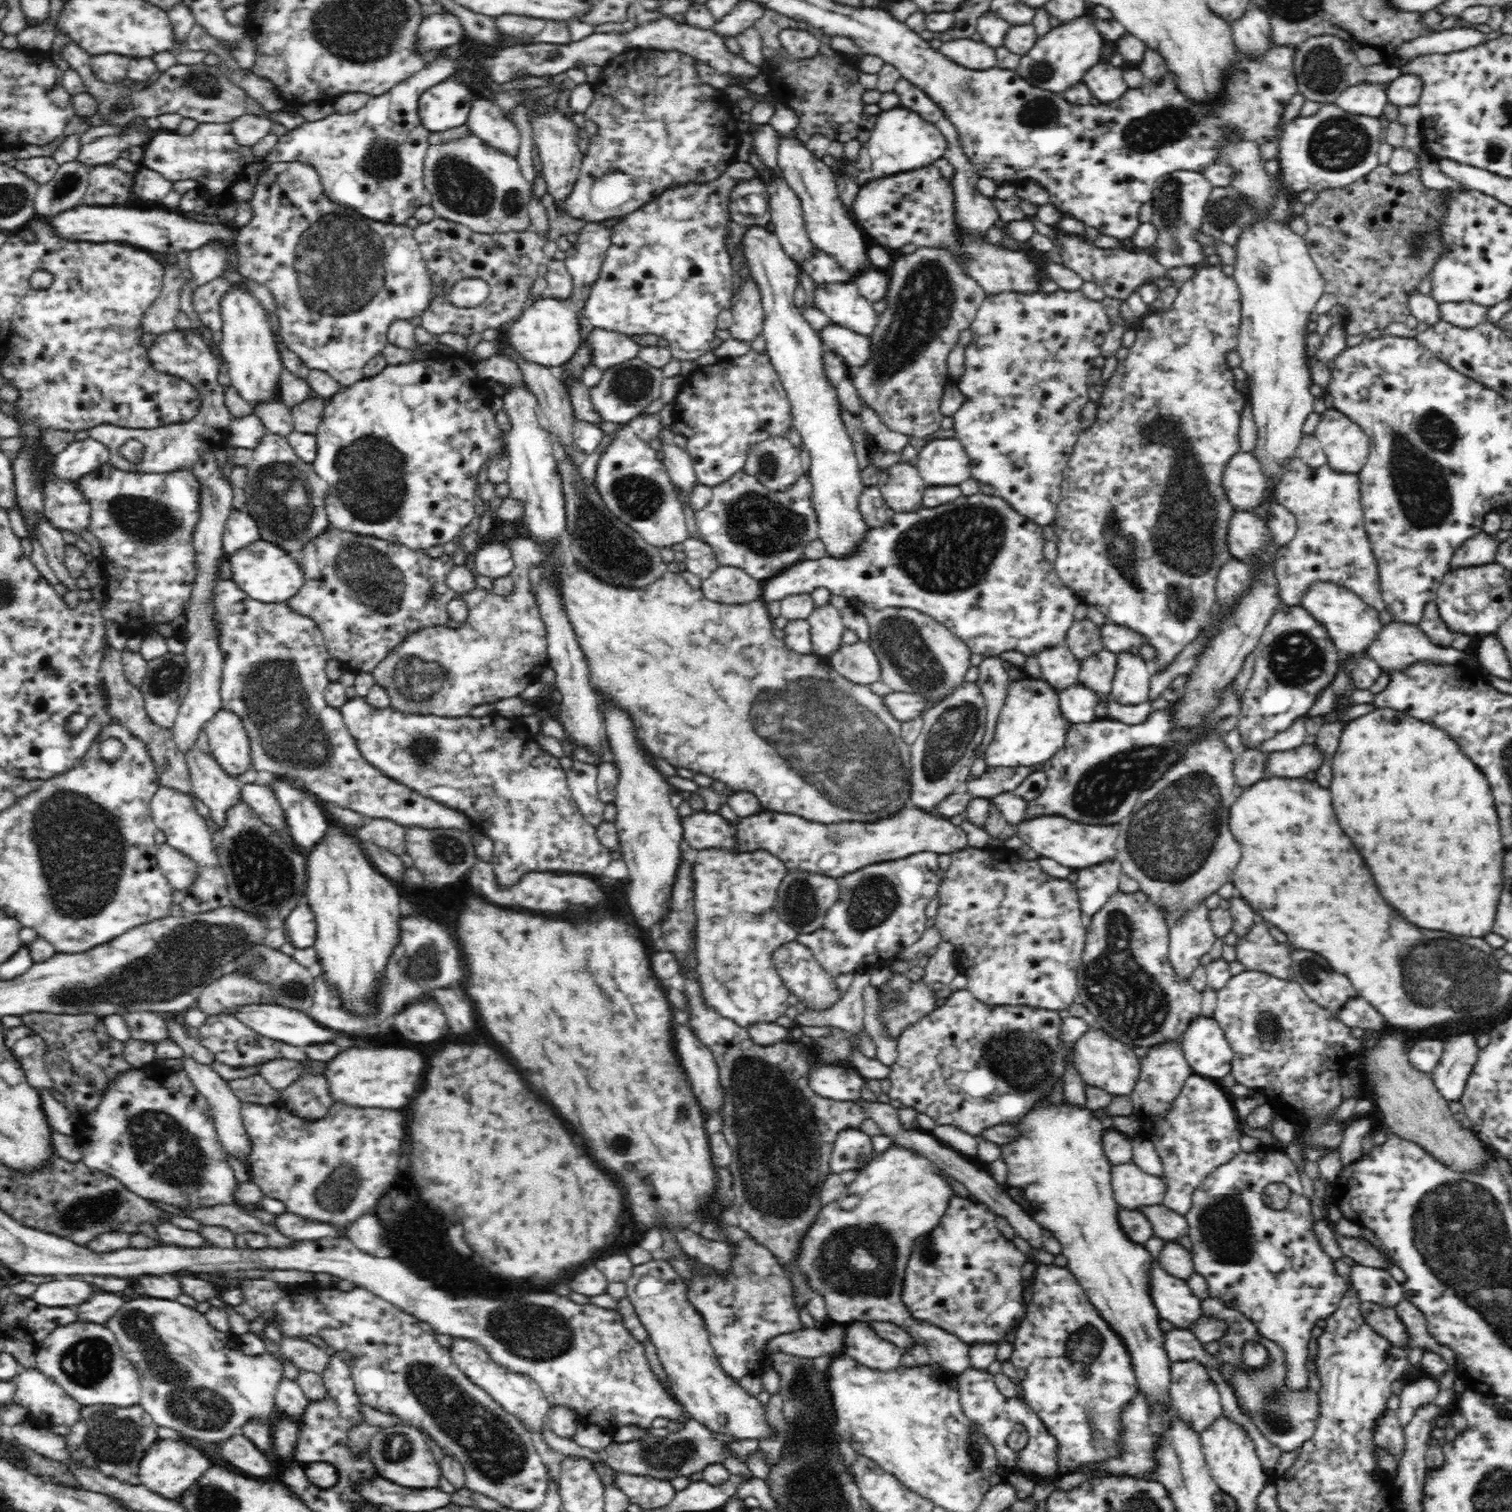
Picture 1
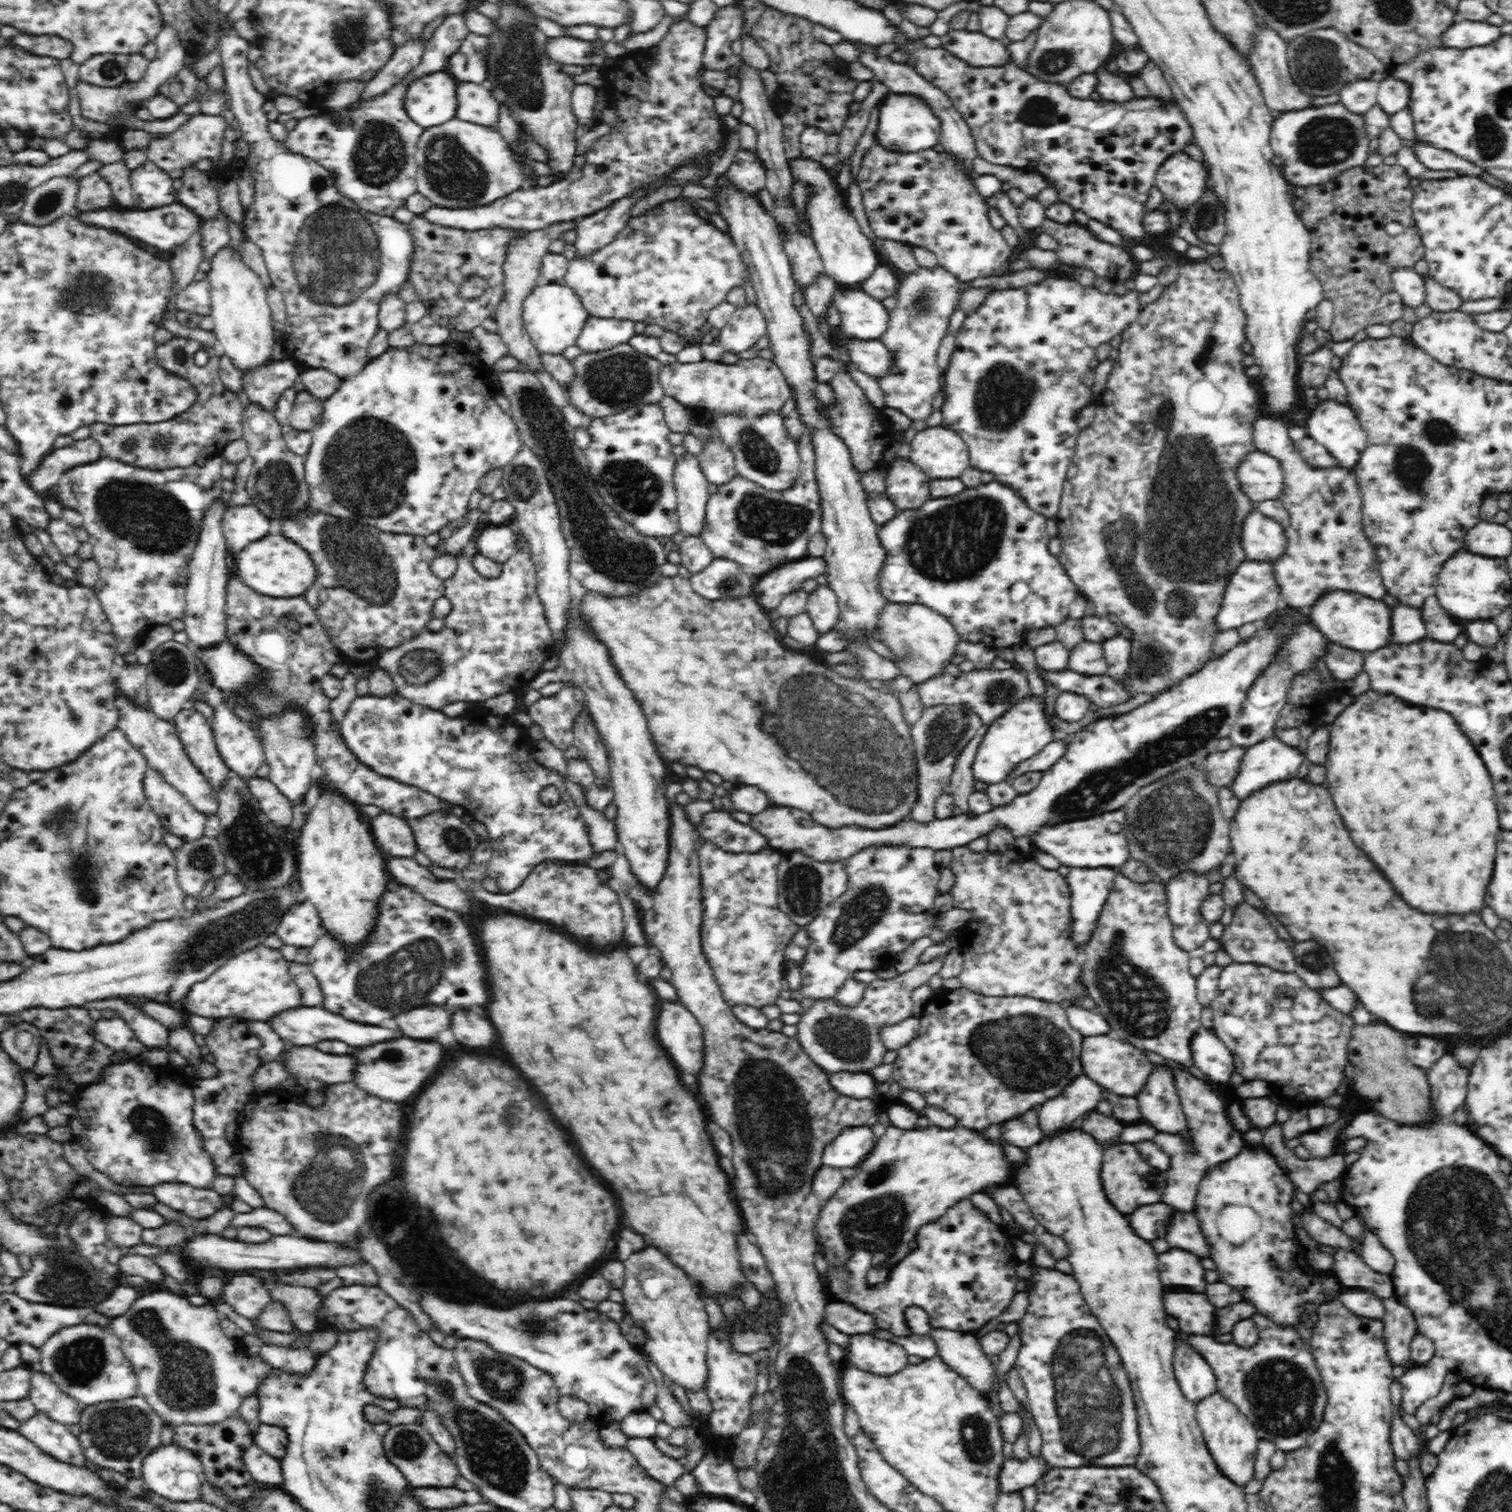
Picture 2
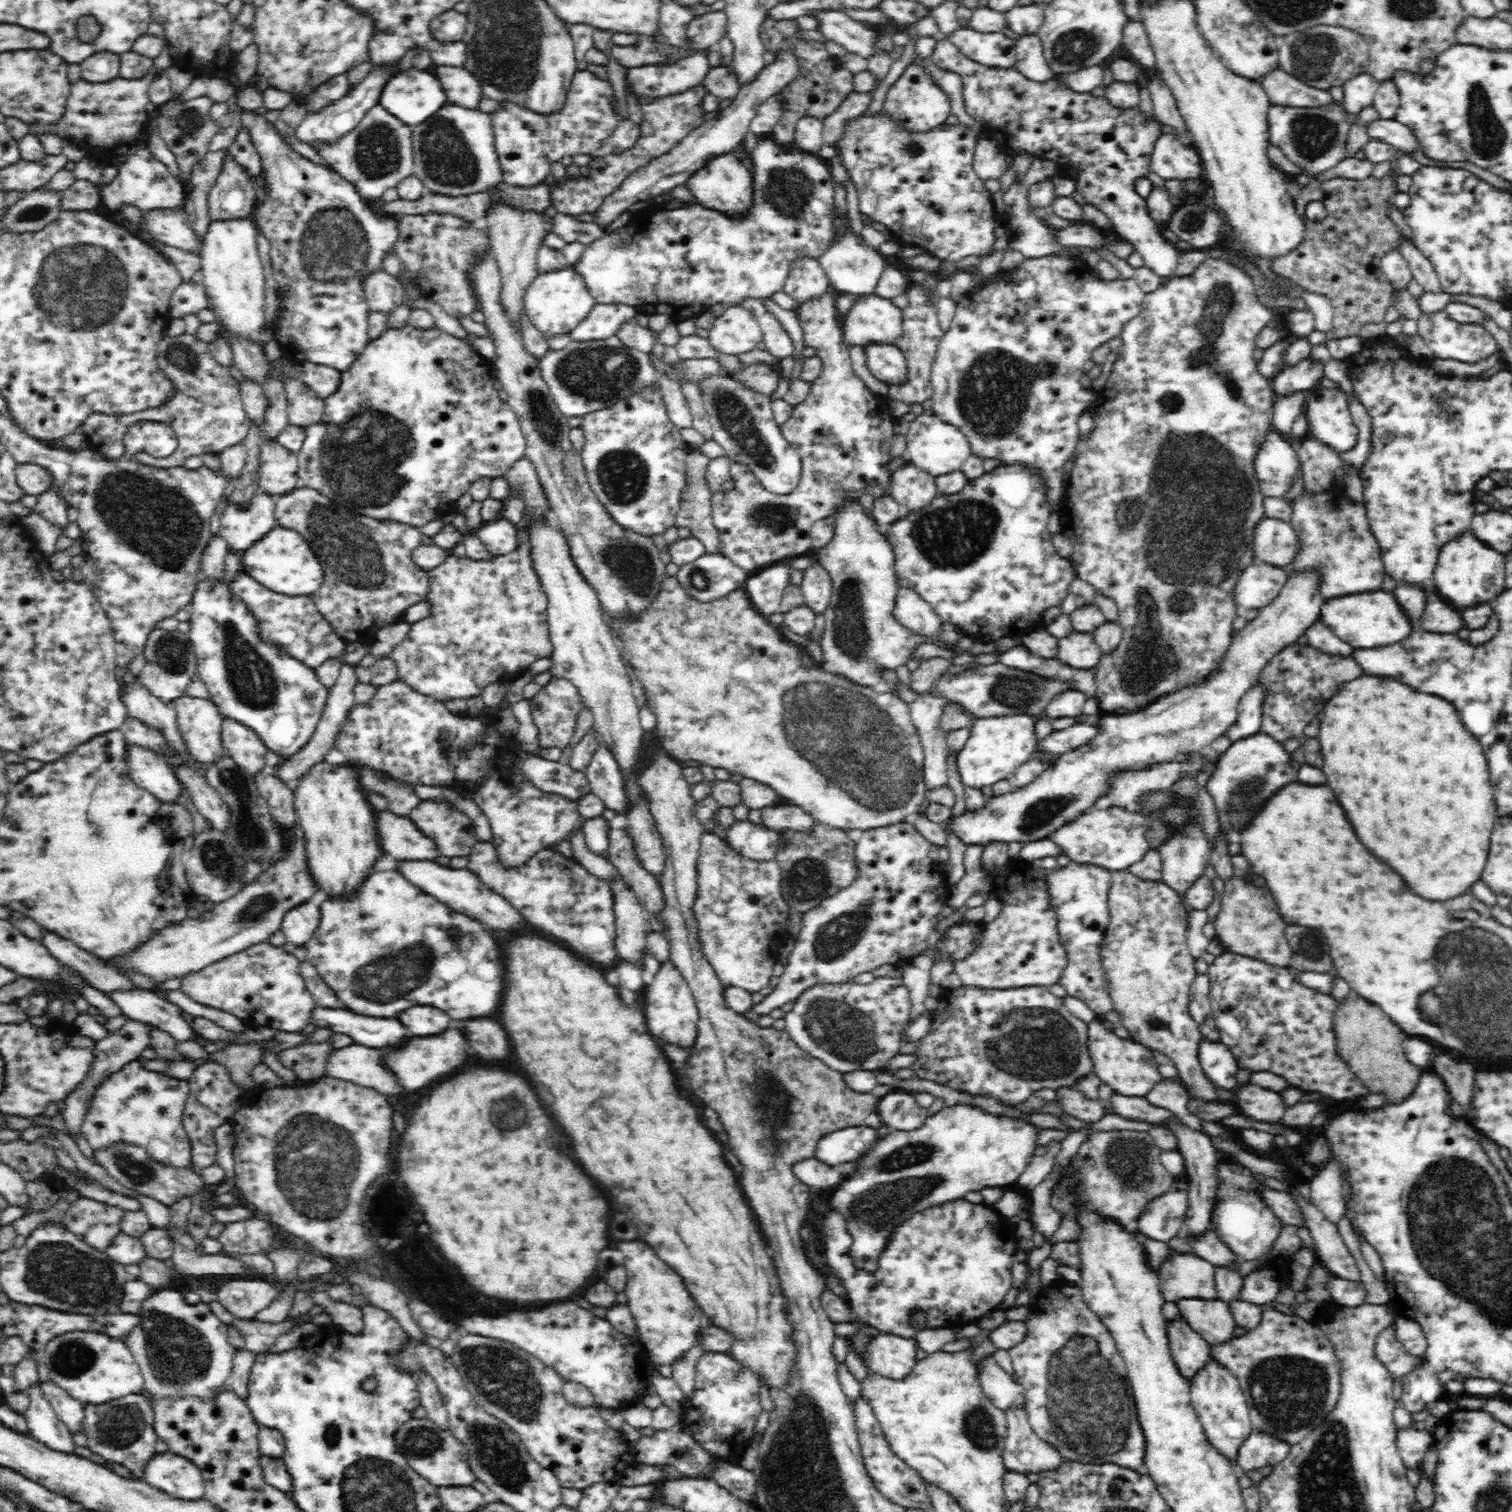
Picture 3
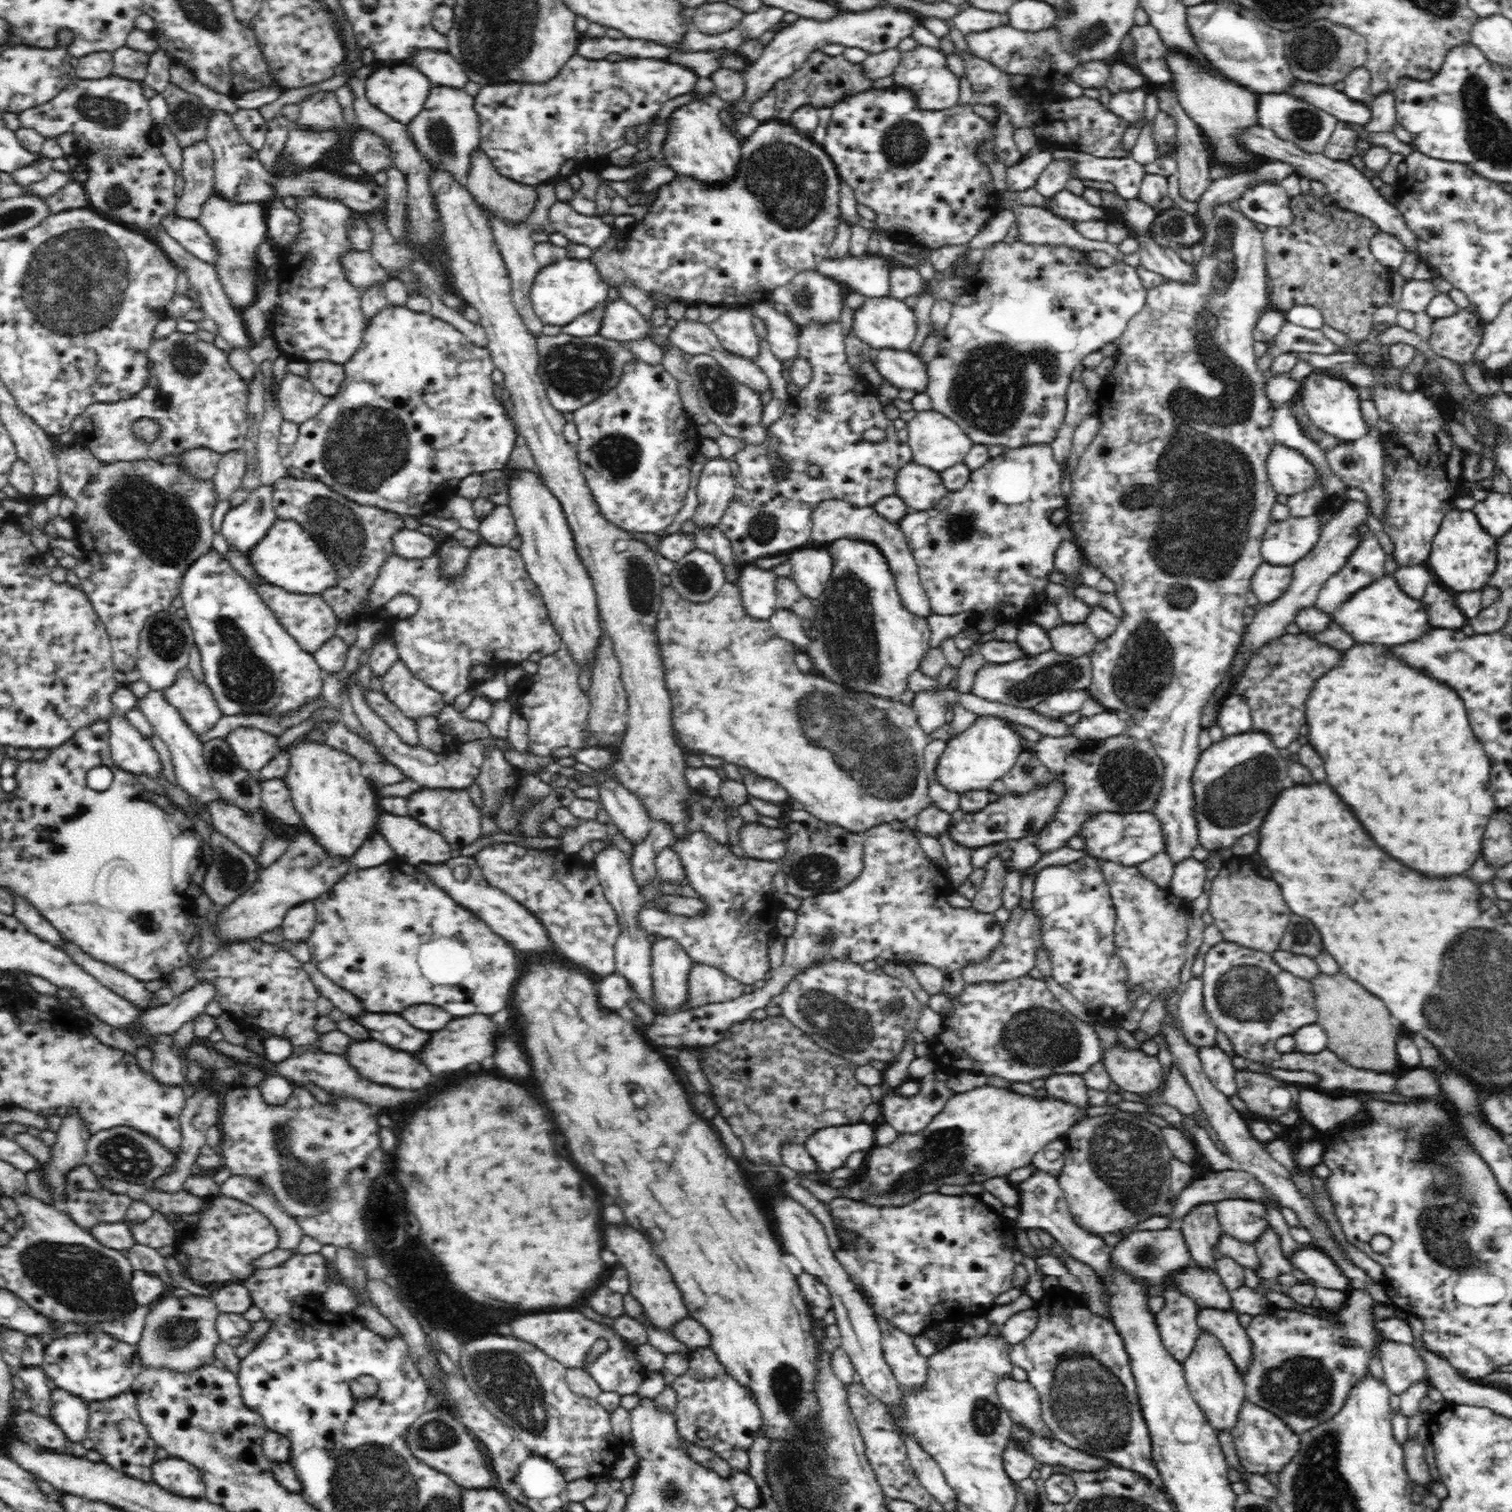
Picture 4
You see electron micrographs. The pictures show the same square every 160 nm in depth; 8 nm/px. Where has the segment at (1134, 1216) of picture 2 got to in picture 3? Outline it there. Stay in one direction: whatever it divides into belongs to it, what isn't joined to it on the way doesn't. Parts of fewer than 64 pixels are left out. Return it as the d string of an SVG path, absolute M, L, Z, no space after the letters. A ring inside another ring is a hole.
M1189 1189L1165 1192L1154 1199L1154 1206L1138 1218L1137 1230L1144 1236L1169 1241L1180 1235L1184 1229L1185 1214L1190 1204Z

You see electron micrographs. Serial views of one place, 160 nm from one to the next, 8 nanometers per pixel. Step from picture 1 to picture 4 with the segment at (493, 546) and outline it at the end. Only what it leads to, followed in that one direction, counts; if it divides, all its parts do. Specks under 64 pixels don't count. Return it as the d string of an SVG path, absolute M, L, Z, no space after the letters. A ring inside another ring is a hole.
M507 504L495 505L494 510L482 518L478 532L490 545L508 546L517 535L515 519L510 507Z

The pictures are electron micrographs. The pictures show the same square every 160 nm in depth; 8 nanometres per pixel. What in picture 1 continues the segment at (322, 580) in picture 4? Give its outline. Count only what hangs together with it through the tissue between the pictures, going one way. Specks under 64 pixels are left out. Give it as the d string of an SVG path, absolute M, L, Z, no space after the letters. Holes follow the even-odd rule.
M258 540L238 550L236 554L228 555L227 561L232 570L232 580L250 597L260 602L284 602L292 598L305 584L305 571L293 556L278 544Z

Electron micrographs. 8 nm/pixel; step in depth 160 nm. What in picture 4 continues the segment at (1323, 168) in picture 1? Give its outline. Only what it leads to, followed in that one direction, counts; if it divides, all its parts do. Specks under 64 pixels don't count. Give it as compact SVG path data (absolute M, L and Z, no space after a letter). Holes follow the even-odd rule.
M1288 92L1260 93L1256 104L1256 119L1263 127L1273 130L1278 137L1294 142L1300 149L1309 153L1323 153L1322 147L1339 121L1332 114Z

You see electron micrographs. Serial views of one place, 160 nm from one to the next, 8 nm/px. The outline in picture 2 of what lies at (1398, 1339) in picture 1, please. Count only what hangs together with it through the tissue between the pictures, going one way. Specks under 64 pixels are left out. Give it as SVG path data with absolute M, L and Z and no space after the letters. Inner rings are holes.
M1341 1286L1339 1300L1354 1314L1383 1320L1385 1311L1380 1297L1364 1287Z

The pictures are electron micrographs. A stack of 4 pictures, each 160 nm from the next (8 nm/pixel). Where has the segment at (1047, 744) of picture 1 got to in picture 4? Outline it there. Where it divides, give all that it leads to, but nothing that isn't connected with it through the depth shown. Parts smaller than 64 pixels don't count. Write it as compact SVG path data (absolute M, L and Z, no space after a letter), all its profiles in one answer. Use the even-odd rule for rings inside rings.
M978 716L962 734L945 741L946 748L934 768L934 780L946 790L959 795L969 791L989 790L995 780L1002 779L1014 766L1017 756L1022 752L1019 736L1006 719Z

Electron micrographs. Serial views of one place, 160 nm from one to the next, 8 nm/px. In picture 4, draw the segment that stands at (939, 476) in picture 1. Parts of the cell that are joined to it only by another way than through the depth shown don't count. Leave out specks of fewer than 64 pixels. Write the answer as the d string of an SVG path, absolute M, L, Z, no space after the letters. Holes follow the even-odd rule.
M934 409L918 411L912 420L907 422L907 430L913 461L939 473L963 462L973 443L961 426L954 422L954 419L948 418Z

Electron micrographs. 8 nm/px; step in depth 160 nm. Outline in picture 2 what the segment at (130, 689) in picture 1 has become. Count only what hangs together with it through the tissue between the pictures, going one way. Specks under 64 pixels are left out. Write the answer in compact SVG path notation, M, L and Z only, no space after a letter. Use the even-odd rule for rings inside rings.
M119 697L120 720L117 728L145 756L148 766L158 769L164 779L174 786L189 801L192 808L203 815L214 816L218 812L219 790L212 787L210 779L190 760L182 746L177 730L172 722L158 718L150 709L134 706Z

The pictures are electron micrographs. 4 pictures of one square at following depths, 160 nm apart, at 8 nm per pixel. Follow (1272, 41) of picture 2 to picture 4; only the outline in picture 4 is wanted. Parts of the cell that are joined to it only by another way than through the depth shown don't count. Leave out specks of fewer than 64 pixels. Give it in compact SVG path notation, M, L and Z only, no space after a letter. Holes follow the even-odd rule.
M1301 82L1296 87L1288 88L1288 93L1306 100L1309 104L1332 114L1336 119L1347 124L1363 125L1372 116L1366 104L1351 100L1346 94L1338 92L1329 85Z

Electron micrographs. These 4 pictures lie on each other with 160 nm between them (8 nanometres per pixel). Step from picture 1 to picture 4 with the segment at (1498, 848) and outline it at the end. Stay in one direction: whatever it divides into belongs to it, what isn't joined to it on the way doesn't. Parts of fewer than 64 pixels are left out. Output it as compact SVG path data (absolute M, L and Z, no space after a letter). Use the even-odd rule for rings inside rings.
M1356 642L1348 650L1342 652L1340 662L1324 672L1322 676L1314 679L1311 684L1306 700L1303 702L1305 708L1305 722L1308 726L1308 742L1314 746L1314 750L1322 756L1326 762L1326 774L1328 784L1334 786L1334 790L1342 796L1346 804L1352 806L1352 810L1366 822L1366 830L1374 834L1374 840L1394 854L1394 858L1406 862L1408 866L1414 866L1416 870L1426 870L1430 874L1462 874L1468 870L1481 853L1483 834L1488 826L1491 814L1497 811L1494 797L1490 791L1490 760L1486 752L1482 750L1482 744L1472 734L1470 722L1468 722L1468 710L1464 706L1464 699L1456 694L1456 689L1450 688L1448 684L1428 676L1424 670L1416 670L1408 666L1404 660L1396 658L1392 648L1380 646L1380 644L1368 644L1368 642Z

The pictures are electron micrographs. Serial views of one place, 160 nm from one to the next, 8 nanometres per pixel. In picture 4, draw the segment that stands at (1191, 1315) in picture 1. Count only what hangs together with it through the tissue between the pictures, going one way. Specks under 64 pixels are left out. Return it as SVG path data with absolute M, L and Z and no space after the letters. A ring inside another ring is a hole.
M1200 1307L1197 1323L1202 1329L1210 1329L1222 1341L1243 1381L1246 1374L1250 1372L1254 1351L1252 1351L1252 1339L1248 1337L1247 1328L1240 1324L1238 1314L1234 1310L1224 1311Z

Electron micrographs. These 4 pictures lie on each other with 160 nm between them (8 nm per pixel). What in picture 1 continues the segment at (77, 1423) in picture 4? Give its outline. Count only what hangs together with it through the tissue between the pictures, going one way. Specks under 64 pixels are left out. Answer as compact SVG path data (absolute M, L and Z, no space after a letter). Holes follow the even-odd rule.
M23 1368L14 1376L16 1398L13 1404L24 1405L28 1414L46 1422L49 1427L69 1426L78 1422L83 1407L54 1379L37 1368Z

